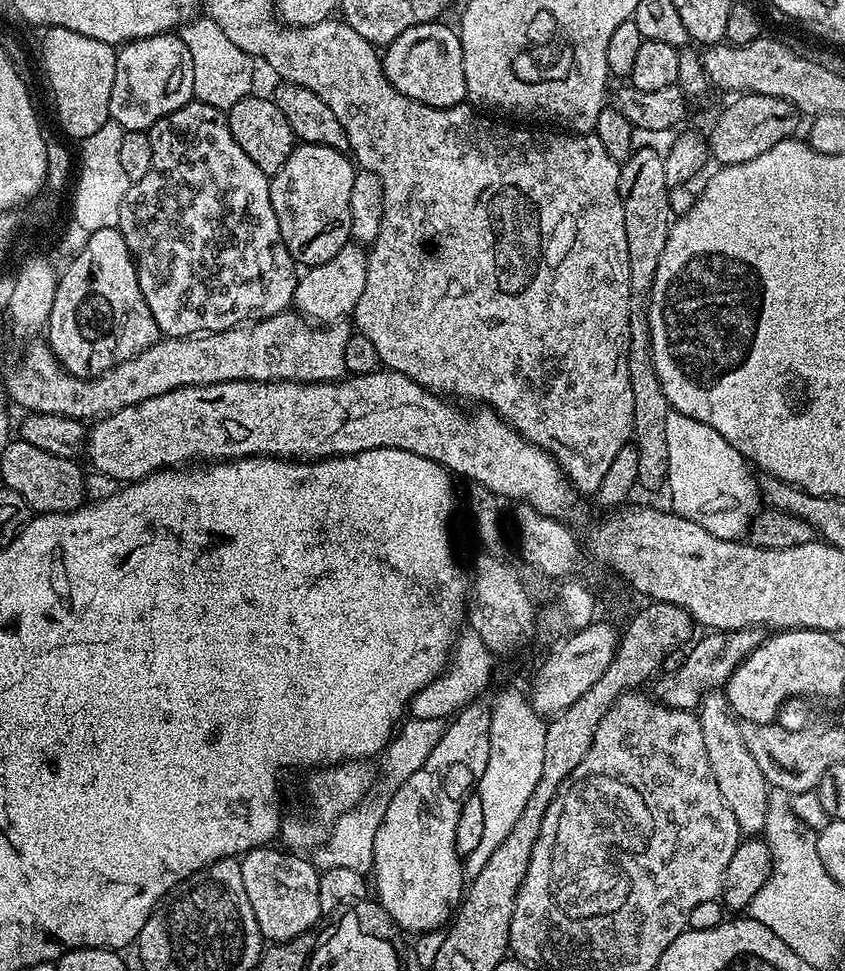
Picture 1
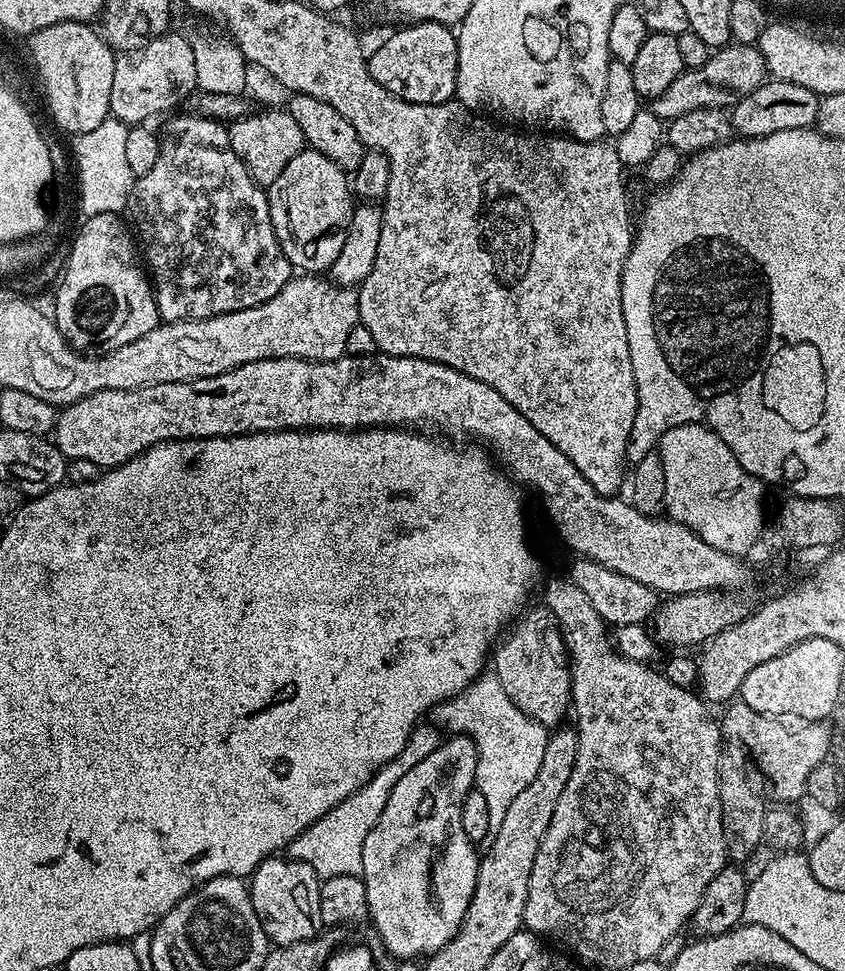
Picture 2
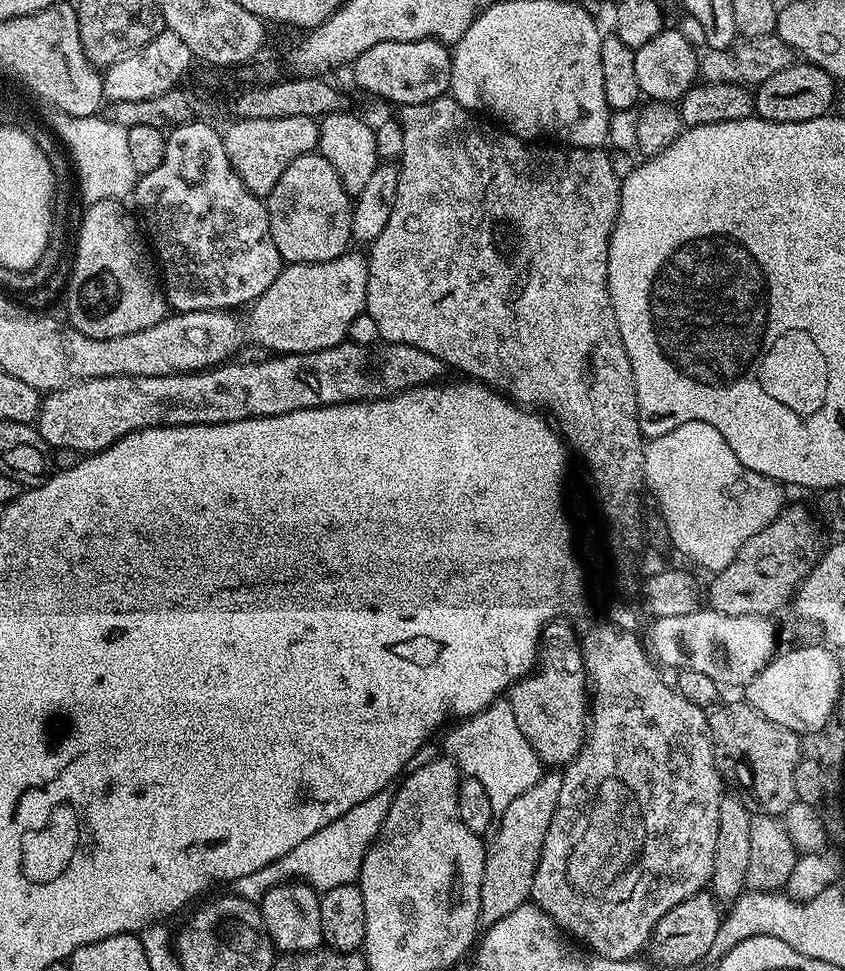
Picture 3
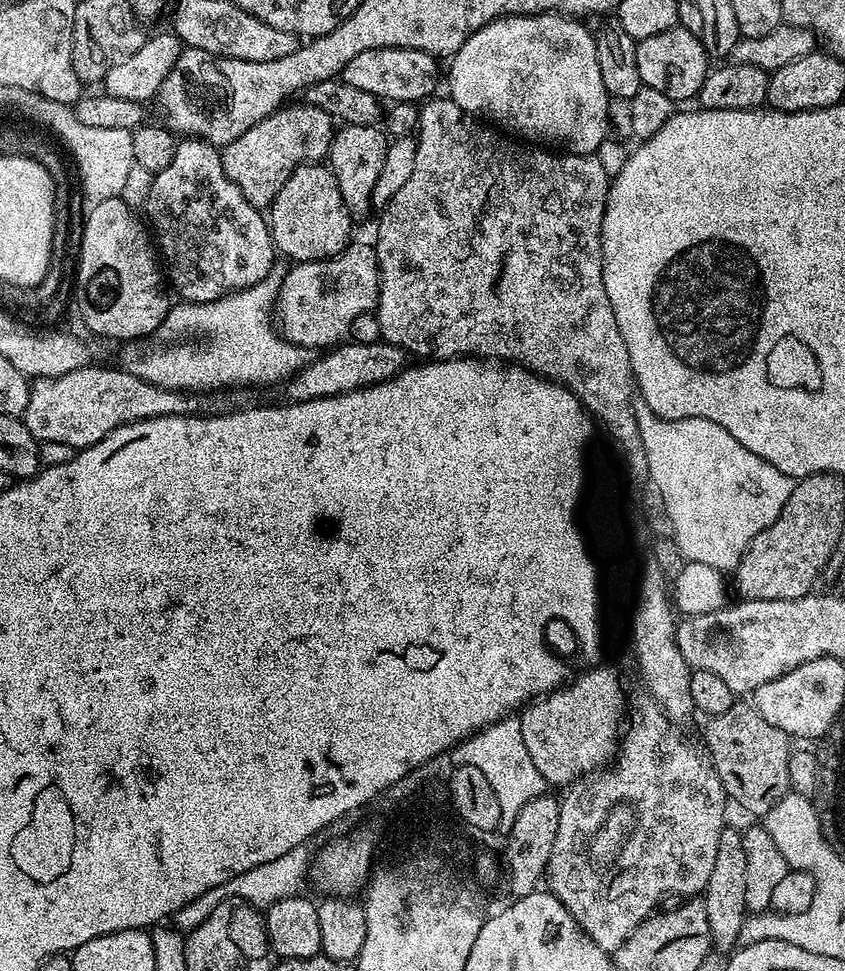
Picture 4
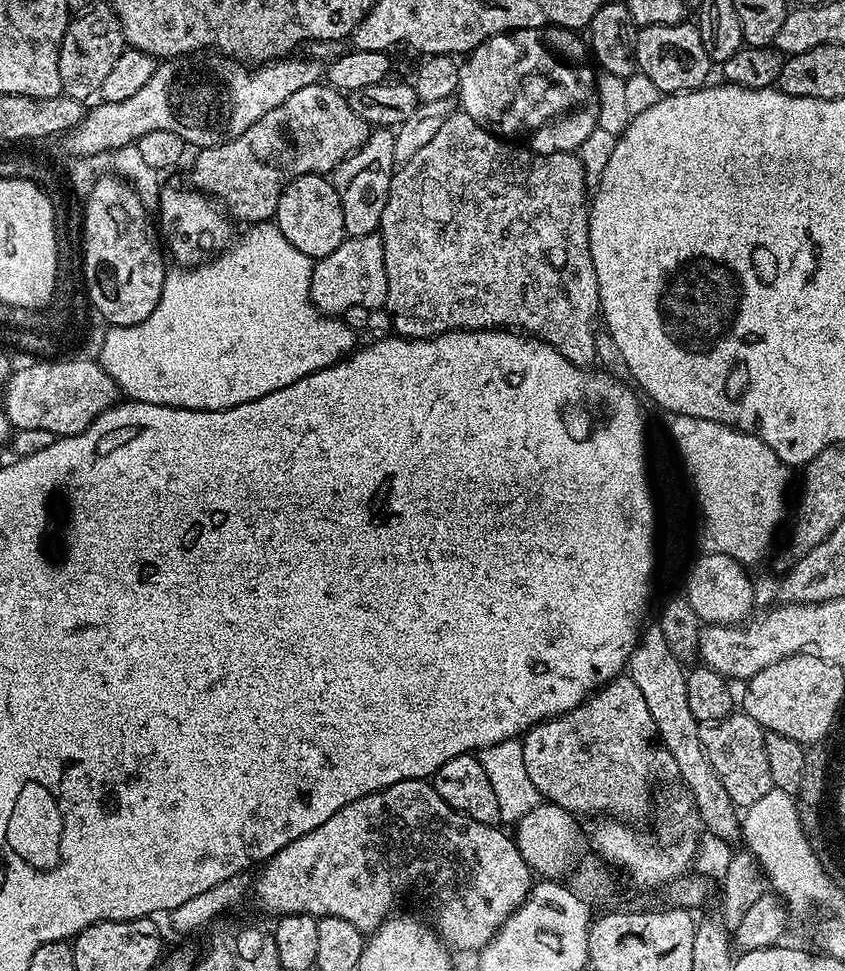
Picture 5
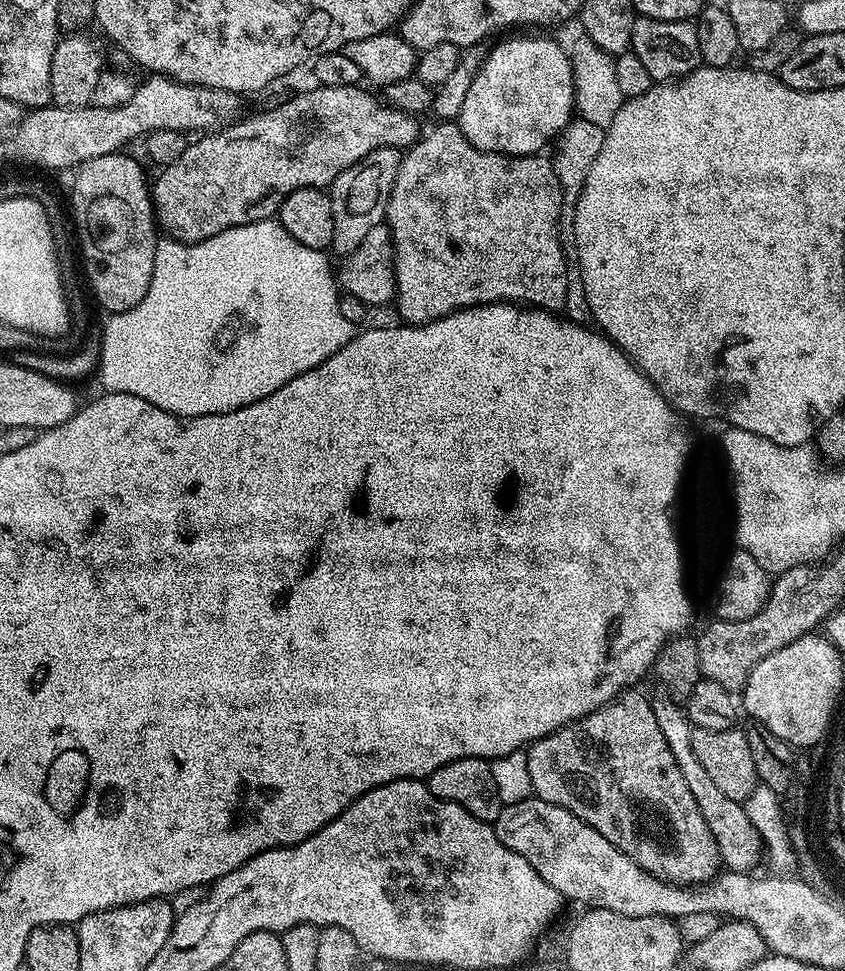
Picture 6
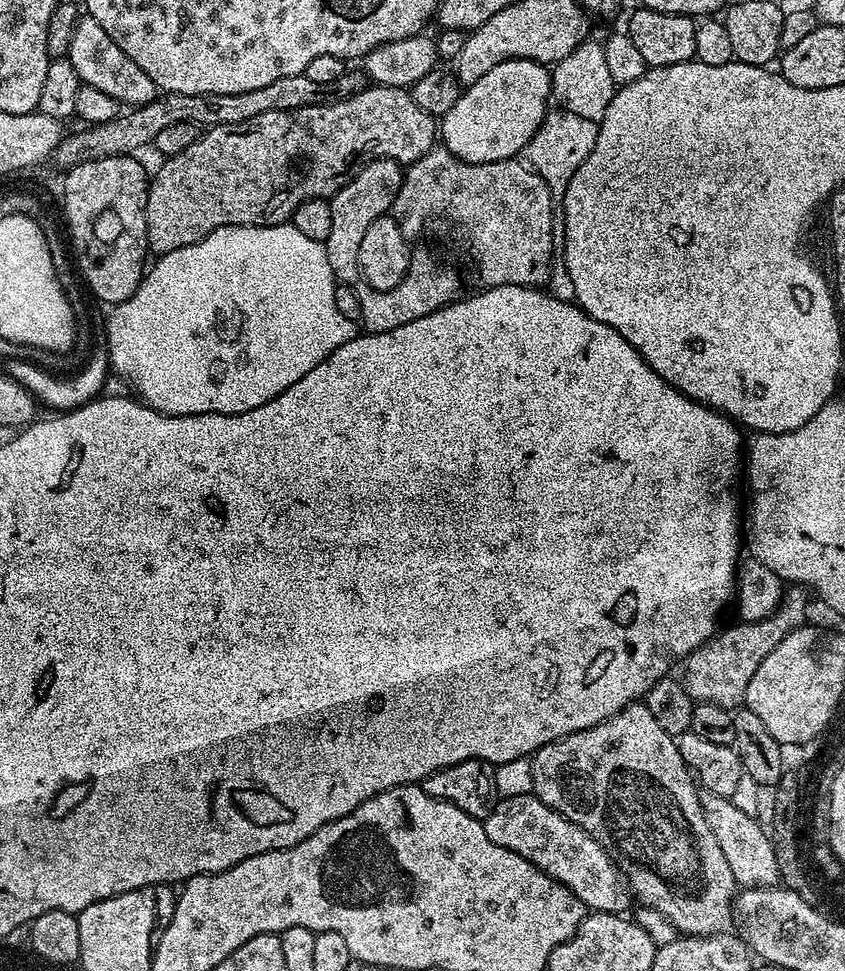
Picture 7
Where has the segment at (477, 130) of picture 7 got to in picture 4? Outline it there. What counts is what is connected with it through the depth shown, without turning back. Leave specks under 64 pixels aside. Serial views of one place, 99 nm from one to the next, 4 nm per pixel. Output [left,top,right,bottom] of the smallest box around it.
[446,12,610,156]

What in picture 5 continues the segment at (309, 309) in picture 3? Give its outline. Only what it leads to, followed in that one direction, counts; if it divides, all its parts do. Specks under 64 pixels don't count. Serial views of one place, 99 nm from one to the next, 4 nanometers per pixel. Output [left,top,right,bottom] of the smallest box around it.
[312,235,388,314]

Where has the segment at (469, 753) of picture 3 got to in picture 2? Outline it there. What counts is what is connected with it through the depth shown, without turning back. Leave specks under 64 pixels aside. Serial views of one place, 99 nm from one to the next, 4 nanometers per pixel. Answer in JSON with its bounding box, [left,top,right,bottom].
[430,674,550,833]

